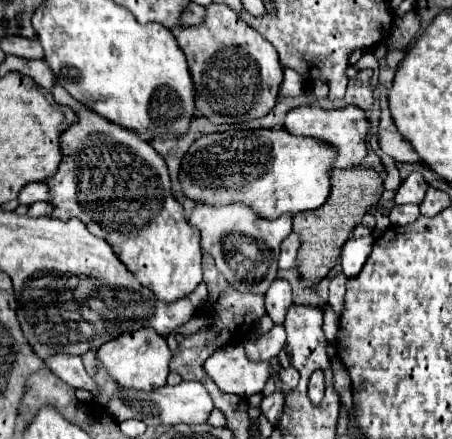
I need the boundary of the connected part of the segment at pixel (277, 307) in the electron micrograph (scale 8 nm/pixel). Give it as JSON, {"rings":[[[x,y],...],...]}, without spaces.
{"rings":[[[274,280],[266,292],[266,314],[274,324],[284,324],[286,312],[292,306],[292,288],[286,280]]]}

